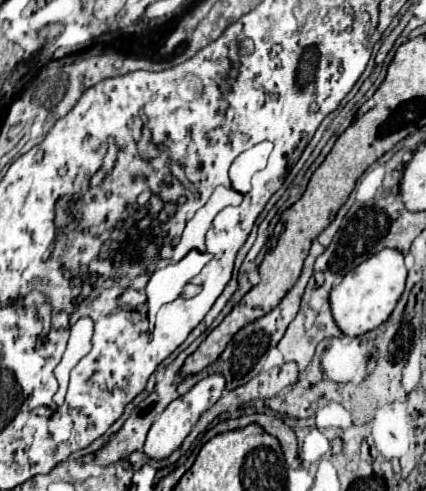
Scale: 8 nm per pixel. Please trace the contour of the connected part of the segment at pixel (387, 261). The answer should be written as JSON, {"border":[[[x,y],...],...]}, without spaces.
{"border":[[[384,248],[382,252],[374,254],[358,268],[348,272],[344,280],[330,292],[330,308],[338,328],[346,336],[360,336],[386,322],[404,292],[406,274],[408,272],[404,266],[404,256],[392,248]]]}

